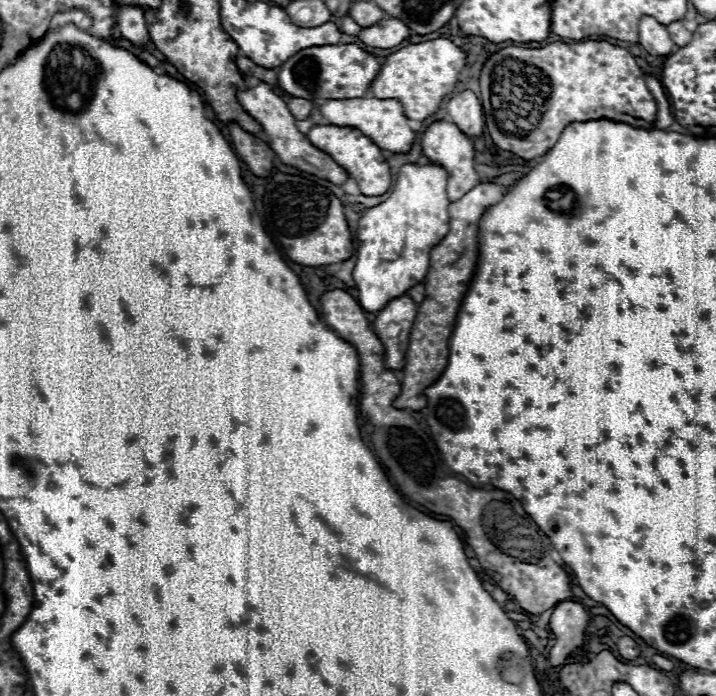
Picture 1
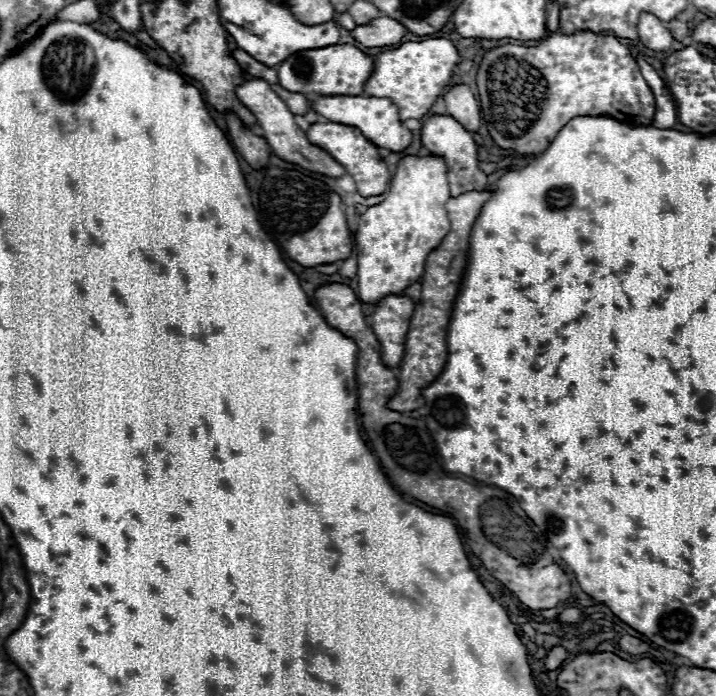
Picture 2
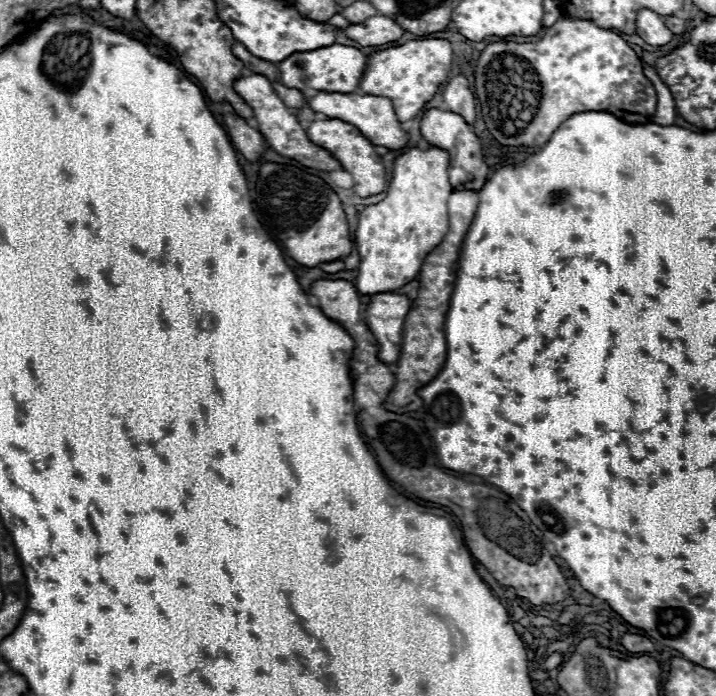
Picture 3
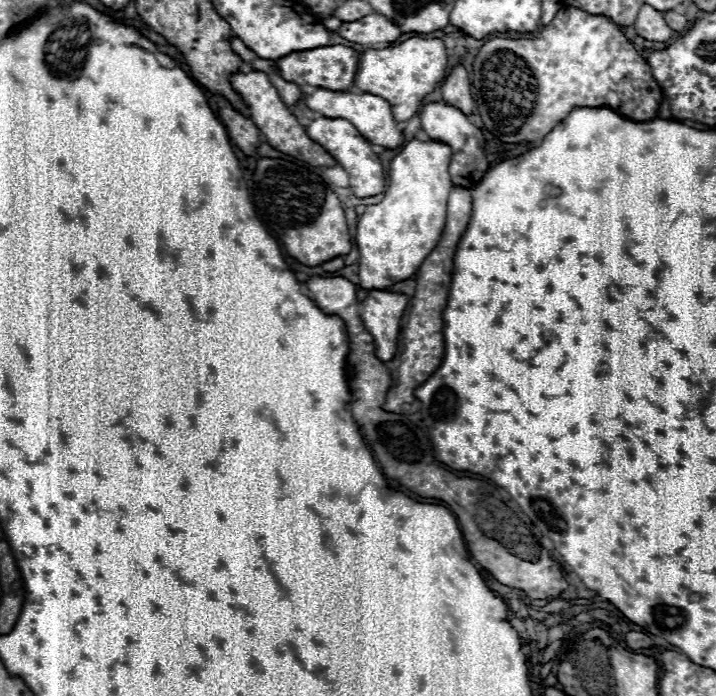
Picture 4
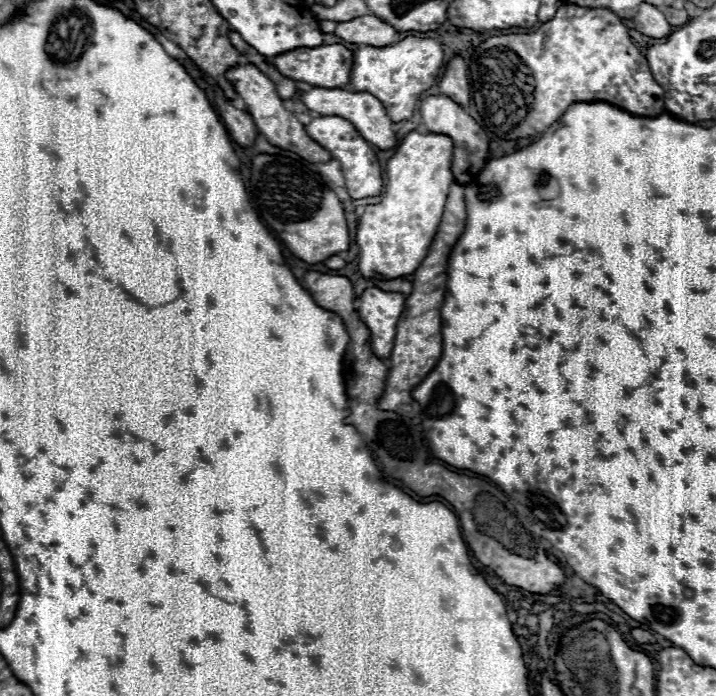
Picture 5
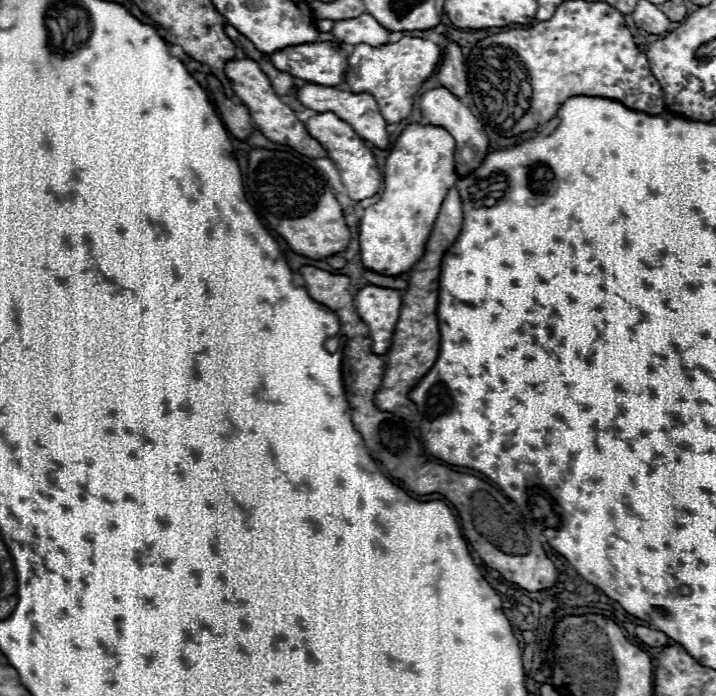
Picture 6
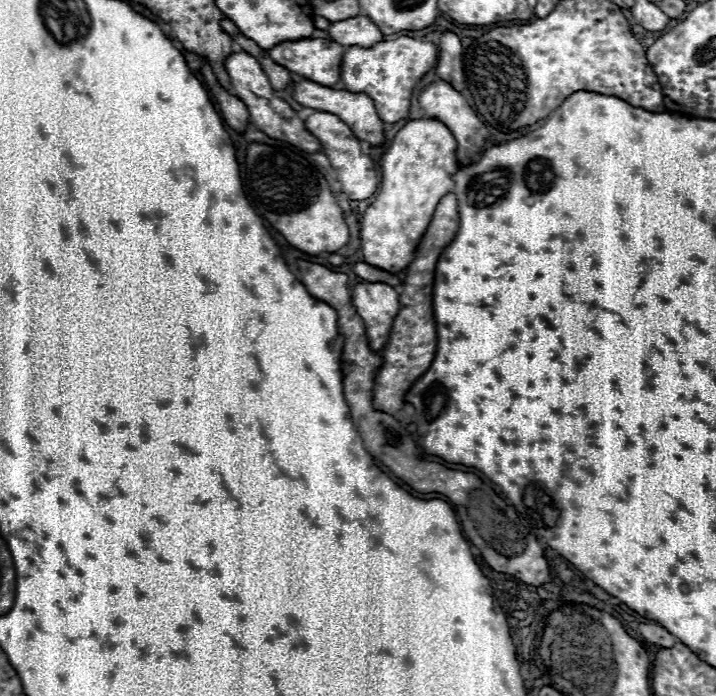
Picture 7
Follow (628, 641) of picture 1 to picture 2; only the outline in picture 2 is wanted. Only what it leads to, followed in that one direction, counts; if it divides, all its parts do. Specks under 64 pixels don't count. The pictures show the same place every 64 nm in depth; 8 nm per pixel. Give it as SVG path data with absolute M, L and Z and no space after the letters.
M628 634L622 636L618 644L620 644L620 648L624 652L630 652L630 654L642 654L642 652L650 652L652 650L648 642L642 642L640 638L634 638L634 636L628 636Z

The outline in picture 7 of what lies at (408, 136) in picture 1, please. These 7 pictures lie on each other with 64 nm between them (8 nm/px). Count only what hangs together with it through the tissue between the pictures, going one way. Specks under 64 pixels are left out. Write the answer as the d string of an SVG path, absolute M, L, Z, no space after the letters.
M300 80L294 84L294 92L292 92L294 100L300 102L306 108L314 108L314 110L322 110L322 112L332 112L338 118L342 118L360 140L366 140L374 146L382 146L384 144L384 122L378 118L374 102L362 94L362 92L348 92L348 90L334 90L322 84L316 84L312 80Z

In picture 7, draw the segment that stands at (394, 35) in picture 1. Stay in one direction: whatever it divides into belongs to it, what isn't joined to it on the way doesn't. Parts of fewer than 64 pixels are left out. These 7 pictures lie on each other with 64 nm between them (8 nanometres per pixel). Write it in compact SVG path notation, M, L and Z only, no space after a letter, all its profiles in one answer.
M354 16L354 18L332 22L328 26L328 34L334 42L342 46L370 48L376 42L384 40L384 34L374 26L374 22L368 16Z

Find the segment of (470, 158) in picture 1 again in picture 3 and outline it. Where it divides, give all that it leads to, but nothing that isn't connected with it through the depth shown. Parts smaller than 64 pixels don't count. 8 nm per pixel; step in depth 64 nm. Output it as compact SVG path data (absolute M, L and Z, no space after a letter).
M430 108L422 114L420 120L420 130L422 136L432 144L432 146L442 146L442 150L450 152L450 166L448 166L448 178L452 184L452 190L480 190L482 184L488 178L490 168L484 162L482 156L482 142L474 134L472 126L466 124L466 120L460 114L454 114L450 110L438 110Z

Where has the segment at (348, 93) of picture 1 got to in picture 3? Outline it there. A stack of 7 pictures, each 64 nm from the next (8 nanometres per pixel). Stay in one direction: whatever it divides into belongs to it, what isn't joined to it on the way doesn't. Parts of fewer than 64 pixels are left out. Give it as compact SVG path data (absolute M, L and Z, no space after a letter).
M332 44L310 52L294 52L286 60L278 62L280 78L282 82L286 82L286 86L294 86L298 90L314 88L322 92L342 92L342 94L352 94L358 88L358 80L364 68L366 68L366 56L358 48L344 44Z

